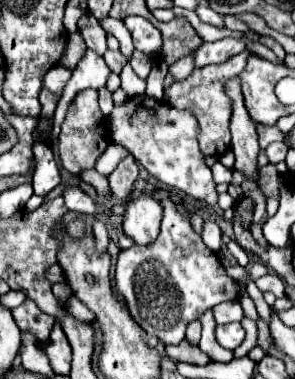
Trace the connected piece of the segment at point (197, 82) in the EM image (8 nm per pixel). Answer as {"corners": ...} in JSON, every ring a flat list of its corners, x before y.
{"corners":[[245,49,221,65,207,65,207,67,195,69,187,79,175,81,171,87,165,89,165,95,169,97,169,103,173,107,191,109,193,115,197,117,197,121,199,121,199,145,201,145,203,155,221,157,223,153,227,153,231,149,231,139,229,139,231,103,229,103,229,97,225,95,225,83,229,81,229,77,235,77,245,69,247,59,251,55,253,53,249,49]]}

